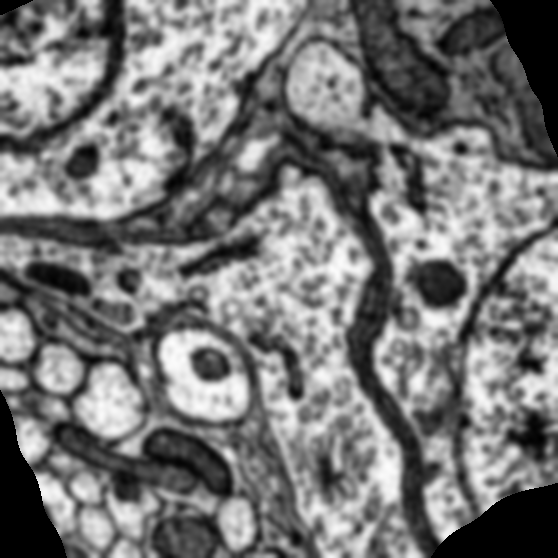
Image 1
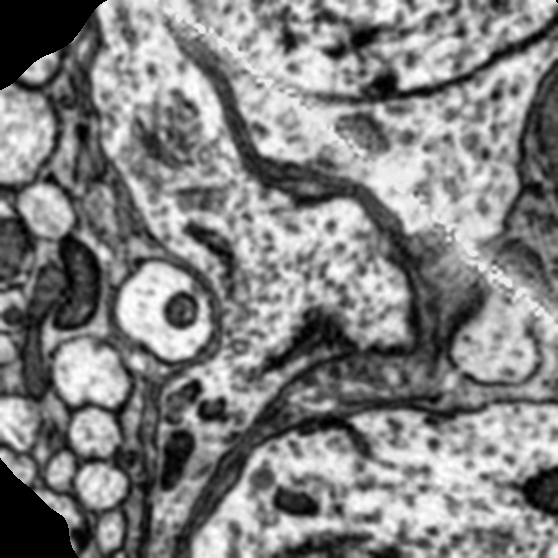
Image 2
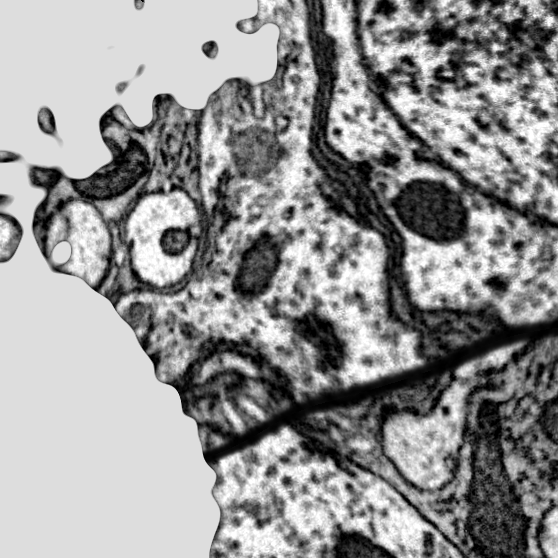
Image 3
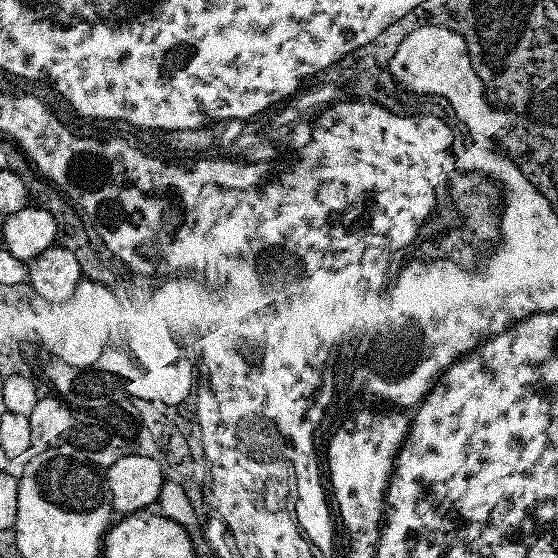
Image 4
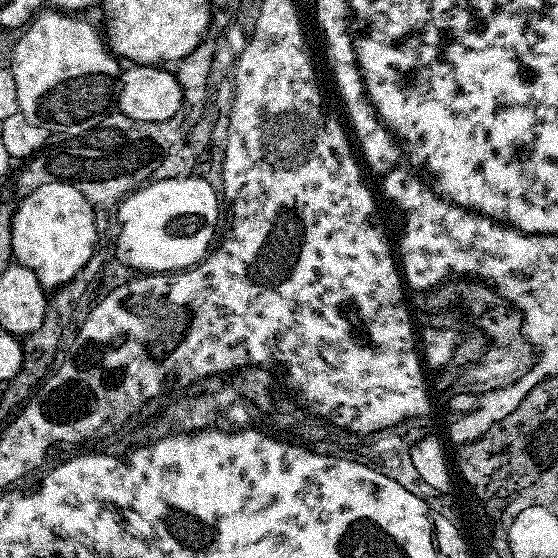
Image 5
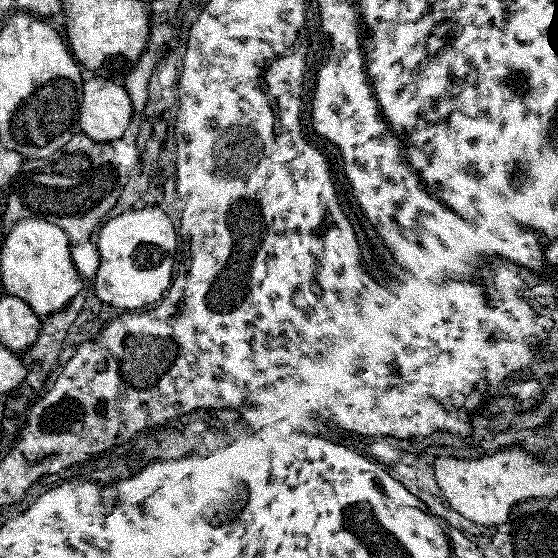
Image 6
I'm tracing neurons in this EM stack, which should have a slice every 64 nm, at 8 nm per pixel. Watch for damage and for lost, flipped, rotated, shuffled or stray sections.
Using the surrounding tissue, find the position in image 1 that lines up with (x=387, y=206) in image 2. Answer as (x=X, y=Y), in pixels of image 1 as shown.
(x=386, y=239)

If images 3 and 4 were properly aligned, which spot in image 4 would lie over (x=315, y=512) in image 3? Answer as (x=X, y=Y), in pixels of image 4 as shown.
(x=302, y=13)

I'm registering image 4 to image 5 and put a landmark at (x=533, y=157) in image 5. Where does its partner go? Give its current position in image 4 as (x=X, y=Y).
(x=553, y=385)

